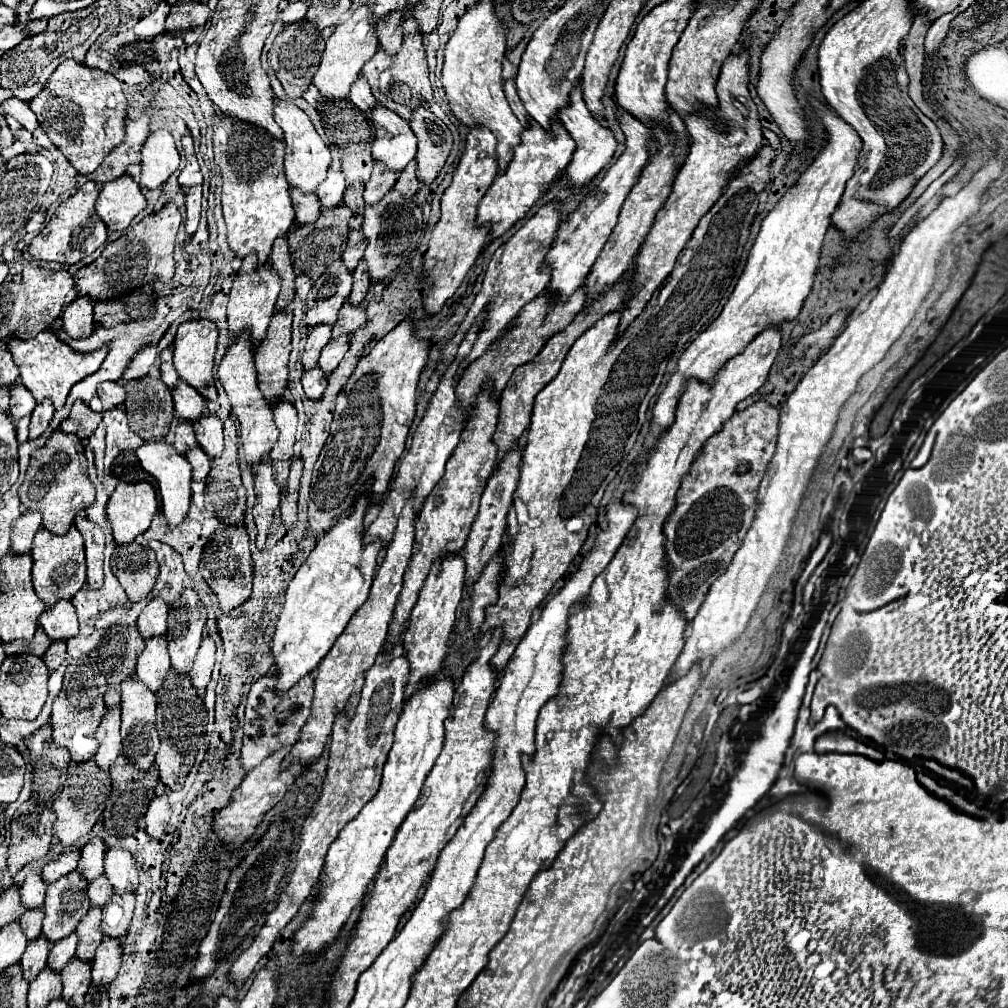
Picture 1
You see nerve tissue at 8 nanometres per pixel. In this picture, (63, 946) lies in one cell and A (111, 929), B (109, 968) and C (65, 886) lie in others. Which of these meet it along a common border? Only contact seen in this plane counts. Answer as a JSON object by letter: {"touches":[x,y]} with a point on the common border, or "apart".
{"A":"apart","B":"apart","C":{"touches":[63,937]}}

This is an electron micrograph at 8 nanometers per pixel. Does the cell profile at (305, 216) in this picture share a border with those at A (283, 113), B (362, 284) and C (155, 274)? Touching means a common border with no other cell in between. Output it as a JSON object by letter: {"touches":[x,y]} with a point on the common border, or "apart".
{"A":{"touches":[302,190]},"B":"apart","C":"apart"}

